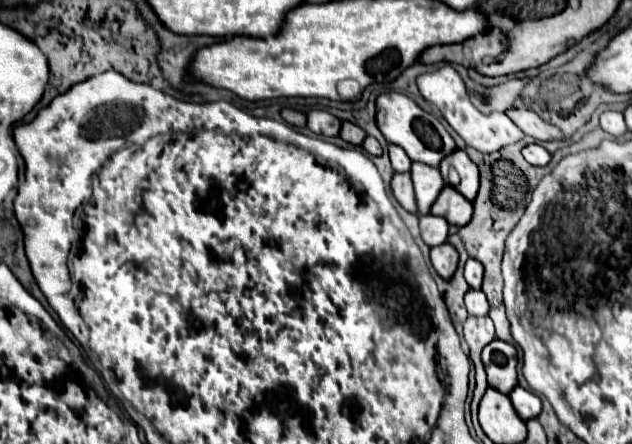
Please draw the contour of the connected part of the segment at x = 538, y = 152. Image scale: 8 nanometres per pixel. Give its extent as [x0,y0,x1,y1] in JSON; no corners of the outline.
[523,145,551,167]

